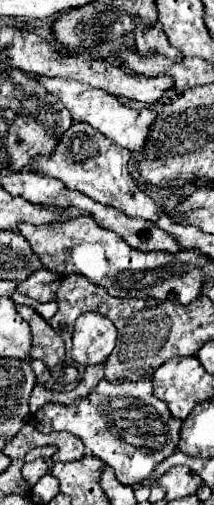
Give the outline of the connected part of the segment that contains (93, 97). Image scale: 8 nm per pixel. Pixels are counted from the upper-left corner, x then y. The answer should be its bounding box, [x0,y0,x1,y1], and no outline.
[35,77,157,165]

